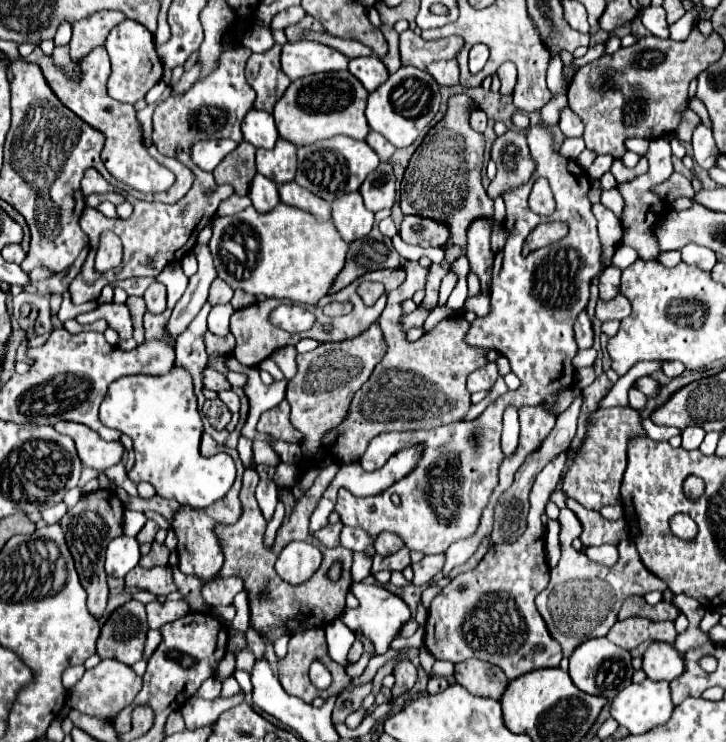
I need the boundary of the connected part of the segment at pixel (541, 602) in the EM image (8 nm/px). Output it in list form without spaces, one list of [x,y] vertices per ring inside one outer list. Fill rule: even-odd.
[[[570,508],[560,510],[560,542],[562,542],[562,556],[556,568],[550,572],[550,584],[546,590],[542,590],[536,598],[536,608],[542,614],[542,618],[548,624],[550,634],[558,642],[562,642],[562,654],[564,660],[560,664],[562,670],[568,670],[568,658],[572,652],[586,640],[606,636],[608,630],[616,624],[618,610],[622,608],[626,596],[640,594],[652,590],[666,590],[666,582],[662,582],[658,576],[650,574],[650,570],[642,564],[640,554],[636,550],[634,542],[624,539],[618,544],[620,560],[616,566],[606,568],[596,562],[590,562],[584,552],[578,552],[572,548],[572,540],[582,534],[582,524],[578,522],[578,516]]]

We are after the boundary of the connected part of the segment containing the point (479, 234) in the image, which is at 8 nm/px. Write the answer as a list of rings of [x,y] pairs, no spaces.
[[[476,218],[474,224],[468,226],[466,236],[468,236],[468,246],[466,246],[466,256],[470,260],[470,270],[478,274],[482,292],[488,292],[490,286],[490,272],[492,272],[492,258],[494,252],[490,250],[490,230],[494,230],[494,222],[488,218]]]

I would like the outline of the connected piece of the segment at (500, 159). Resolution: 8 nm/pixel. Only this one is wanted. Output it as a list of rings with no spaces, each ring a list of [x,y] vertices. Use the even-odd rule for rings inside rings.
[[[508,130],[494,140],[490,158],[496,162],[498,168],[496,178],[488,186],[490,198],[498,198],[506,190],[520,186],[534,172],[534,160],[530,158],[526,136],[516,130]]]

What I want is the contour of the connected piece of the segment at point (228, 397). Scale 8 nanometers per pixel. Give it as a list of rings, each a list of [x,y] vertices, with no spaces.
[[[224,390],[224,392],[218,392],[218,398],[230,408],[230,412],[238,412],[240,410],[240,398],[236,396],[236,392]]]

